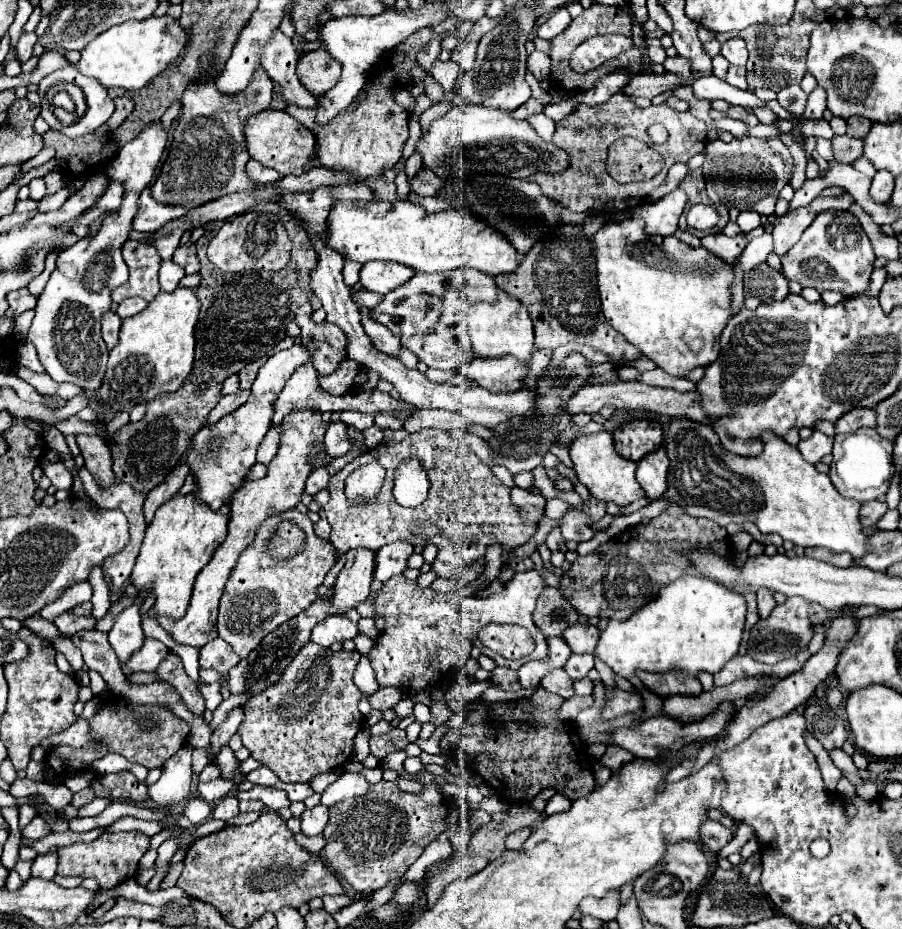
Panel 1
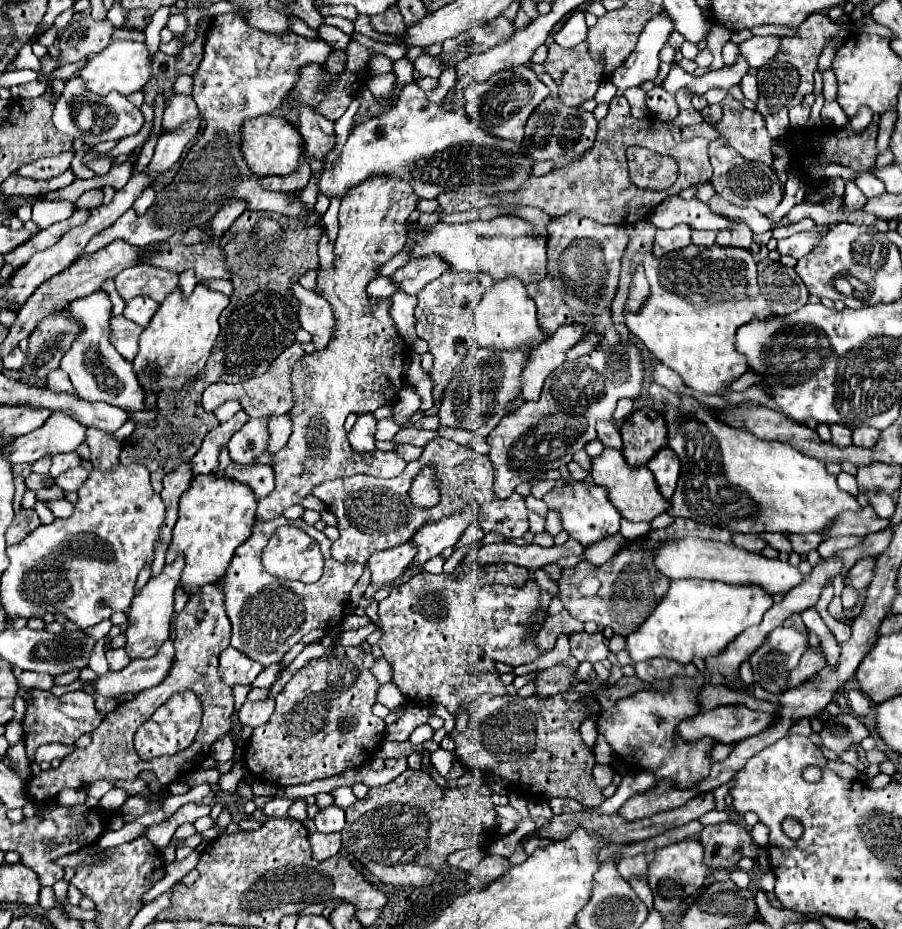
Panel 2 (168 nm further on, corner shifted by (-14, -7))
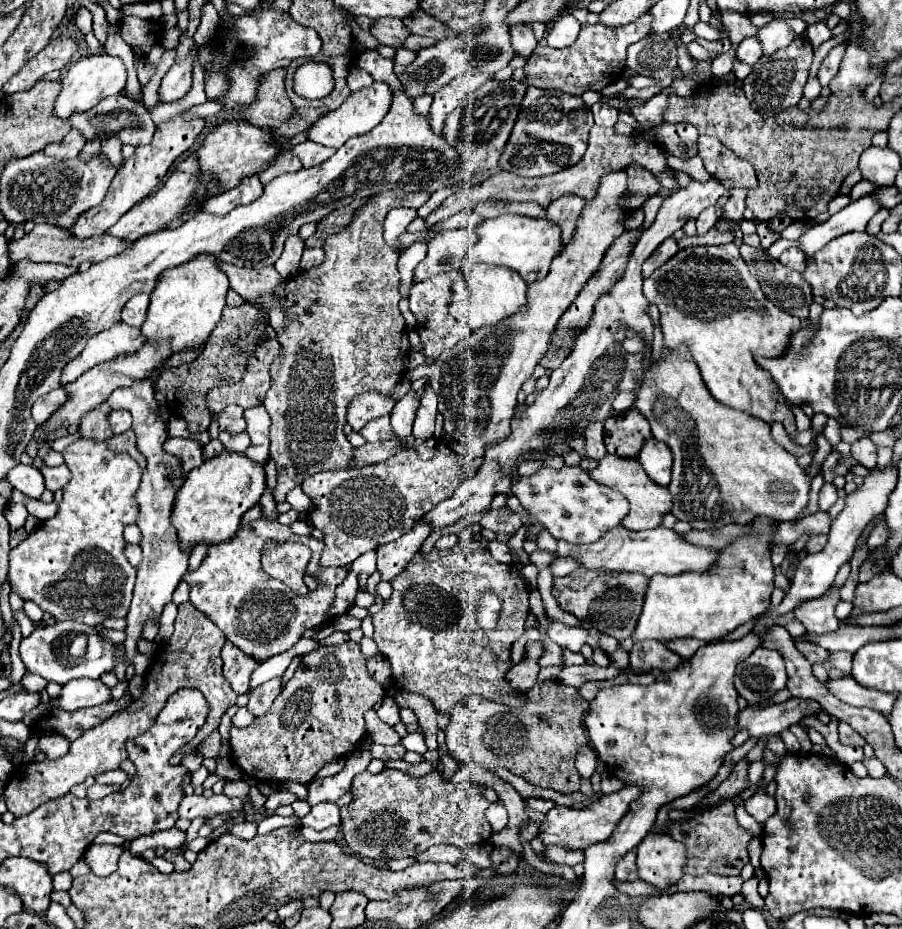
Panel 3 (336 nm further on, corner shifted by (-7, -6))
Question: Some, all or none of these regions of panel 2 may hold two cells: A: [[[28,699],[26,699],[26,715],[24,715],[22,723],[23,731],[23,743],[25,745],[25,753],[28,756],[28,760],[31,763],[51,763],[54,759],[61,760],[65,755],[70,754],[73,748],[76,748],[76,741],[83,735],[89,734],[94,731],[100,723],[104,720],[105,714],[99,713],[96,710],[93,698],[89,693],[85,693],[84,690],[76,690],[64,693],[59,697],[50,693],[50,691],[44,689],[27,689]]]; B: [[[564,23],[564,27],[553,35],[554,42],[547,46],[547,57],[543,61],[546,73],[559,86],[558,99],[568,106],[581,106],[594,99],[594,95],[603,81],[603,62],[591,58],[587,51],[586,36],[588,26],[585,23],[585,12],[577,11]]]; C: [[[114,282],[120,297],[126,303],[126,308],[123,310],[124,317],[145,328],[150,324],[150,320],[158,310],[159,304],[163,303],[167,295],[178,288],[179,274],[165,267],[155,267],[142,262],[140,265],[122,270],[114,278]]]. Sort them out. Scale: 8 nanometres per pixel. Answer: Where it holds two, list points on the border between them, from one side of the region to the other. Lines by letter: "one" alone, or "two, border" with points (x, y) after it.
A: two, border (73, 744), (62, 742), (42, 744), (34, 753), (35, 761)
B: two, border (554, 42), (566, 48), (584, 42)
C: two, border (126, 303), (134, 296), (142, 295), (149, 296), (158, 304)

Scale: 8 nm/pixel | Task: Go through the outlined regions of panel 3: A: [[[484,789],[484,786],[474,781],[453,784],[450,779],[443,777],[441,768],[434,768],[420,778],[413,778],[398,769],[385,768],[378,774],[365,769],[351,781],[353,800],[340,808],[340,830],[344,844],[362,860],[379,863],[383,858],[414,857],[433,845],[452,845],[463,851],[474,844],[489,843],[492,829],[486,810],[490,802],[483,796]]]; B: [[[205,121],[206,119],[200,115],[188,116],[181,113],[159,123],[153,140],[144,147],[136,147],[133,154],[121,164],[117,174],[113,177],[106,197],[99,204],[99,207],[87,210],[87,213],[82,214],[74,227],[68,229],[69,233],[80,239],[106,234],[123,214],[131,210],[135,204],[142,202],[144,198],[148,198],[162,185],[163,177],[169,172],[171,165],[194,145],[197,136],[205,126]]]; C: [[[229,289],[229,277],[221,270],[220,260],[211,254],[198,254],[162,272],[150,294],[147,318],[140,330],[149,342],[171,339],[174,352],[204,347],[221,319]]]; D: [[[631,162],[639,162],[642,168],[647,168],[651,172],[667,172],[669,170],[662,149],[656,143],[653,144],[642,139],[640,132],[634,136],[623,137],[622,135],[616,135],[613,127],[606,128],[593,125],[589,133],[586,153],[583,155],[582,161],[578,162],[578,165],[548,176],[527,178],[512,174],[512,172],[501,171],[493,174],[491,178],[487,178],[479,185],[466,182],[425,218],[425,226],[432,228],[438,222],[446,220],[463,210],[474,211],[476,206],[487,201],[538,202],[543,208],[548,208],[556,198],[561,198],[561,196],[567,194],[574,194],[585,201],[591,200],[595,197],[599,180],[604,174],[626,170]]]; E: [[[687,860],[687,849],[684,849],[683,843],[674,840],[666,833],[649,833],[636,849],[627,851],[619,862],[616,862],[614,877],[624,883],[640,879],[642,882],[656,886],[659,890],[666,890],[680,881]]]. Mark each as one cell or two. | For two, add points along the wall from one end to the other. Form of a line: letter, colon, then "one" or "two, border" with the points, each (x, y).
A: one
B: one
C: one
D: one
E: two, border (636, 849), (635, 864), (638, 878)

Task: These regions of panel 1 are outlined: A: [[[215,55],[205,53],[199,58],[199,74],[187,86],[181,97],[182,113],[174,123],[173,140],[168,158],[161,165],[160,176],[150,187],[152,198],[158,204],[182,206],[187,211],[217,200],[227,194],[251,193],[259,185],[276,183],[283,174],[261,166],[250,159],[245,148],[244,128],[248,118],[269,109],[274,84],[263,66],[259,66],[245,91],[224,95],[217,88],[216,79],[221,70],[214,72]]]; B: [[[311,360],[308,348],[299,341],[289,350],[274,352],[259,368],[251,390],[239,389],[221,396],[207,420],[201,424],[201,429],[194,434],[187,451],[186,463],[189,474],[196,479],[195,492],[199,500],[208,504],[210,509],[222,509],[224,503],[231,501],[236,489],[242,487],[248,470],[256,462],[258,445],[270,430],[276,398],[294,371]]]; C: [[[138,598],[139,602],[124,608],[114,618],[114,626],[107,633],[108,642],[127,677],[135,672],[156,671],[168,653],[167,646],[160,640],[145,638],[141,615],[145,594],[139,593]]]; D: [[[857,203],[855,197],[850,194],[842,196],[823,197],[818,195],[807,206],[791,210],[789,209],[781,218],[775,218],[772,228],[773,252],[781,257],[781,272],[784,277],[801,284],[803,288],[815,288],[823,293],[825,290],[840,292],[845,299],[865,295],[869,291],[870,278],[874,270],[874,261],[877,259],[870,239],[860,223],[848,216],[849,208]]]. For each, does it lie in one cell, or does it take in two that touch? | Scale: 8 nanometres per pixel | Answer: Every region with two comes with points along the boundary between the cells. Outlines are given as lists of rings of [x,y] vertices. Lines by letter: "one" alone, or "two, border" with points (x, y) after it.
A: two, border (251, 159), (245, 164), (245, 172), (253, 181), (259, 184)
B: two, border (251, 390), (247, 399), (236, 409), (223, 415), (215, 422), (201, 427)
C: two, border (145, 638), (142, 645), (121, 665)
D: two, border (846, 212), (833, 209), (822, 211), (805, 228), (795, 244), (781, 257)

